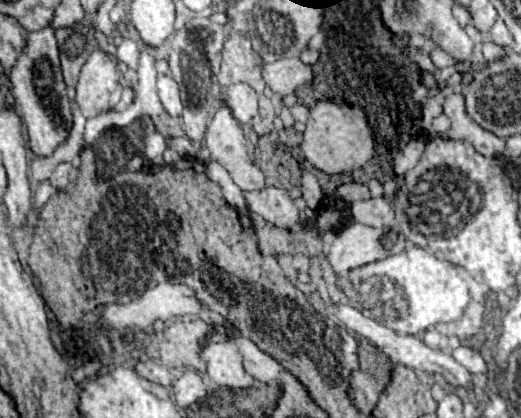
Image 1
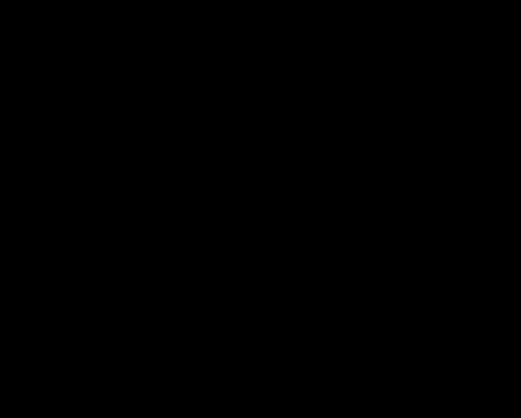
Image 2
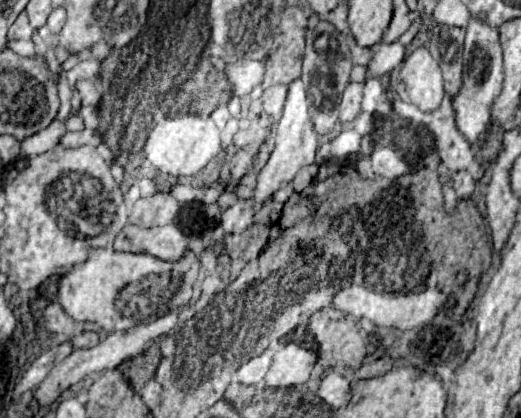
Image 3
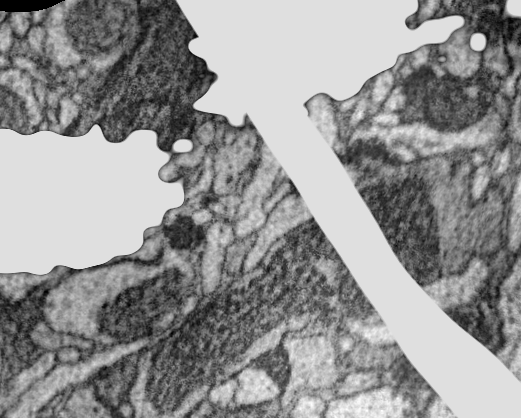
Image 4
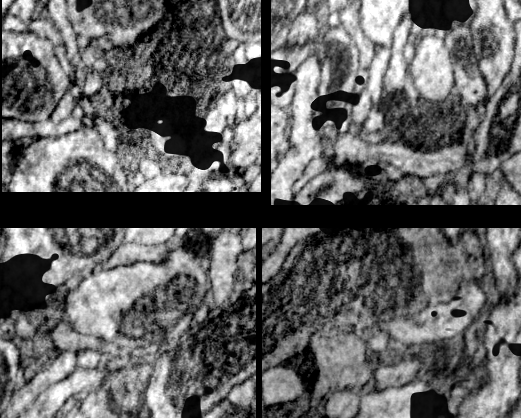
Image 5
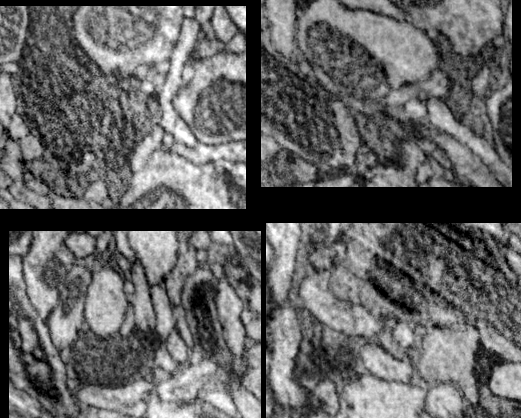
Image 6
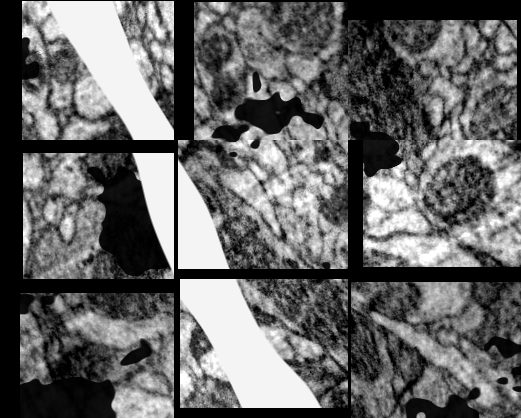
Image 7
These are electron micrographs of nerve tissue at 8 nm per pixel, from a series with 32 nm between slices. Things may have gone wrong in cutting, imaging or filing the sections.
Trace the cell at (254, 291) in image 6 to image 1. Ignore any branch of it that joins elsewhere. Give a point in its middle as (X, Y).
(284, 76)

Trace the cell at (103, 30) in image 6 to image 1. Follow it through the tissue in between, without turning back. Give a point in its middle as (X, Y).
(422, 5)

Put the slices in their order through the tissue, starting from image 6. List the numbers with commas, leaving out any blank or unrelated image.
6, 5, 4, 7, 3, 1

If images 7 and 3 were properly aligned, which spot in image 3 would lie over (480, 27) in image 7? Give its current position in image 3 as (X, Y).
(47, 13)

